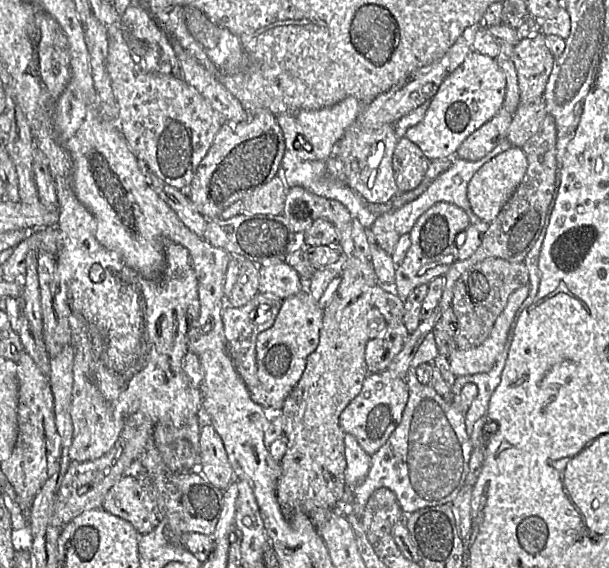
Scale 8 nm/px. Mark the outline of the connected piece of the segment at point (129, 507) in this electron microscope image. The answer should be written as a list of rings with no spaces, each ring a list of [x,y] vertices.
[[[124,475],[121,477],[107,492],[101,508],[105,511],[120,517],[129,523],[140,534],[148,534],[159,525],[159,510],[148,509],[141,500],[142,481],[132,475]]]

